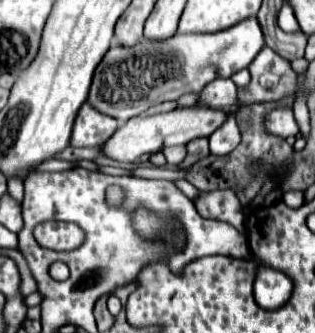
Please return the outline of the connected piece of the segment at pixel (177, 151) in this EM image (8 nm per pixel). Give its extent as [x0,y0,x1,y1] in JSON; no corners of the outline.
[163,146,185,168]

